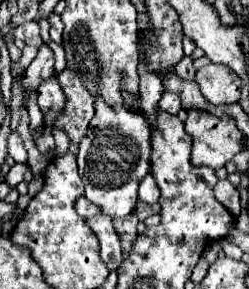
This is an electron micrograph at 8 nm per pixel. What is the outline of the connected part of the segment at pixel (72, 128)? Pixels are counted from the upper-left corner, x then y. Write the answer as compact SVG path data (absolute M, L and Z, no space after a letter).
M70 68L62 72L62 90L68 100L66 100L62 118L56 120L54 128L66 130L66 134L70 136L70 142L78 144L84 138L88 122L92 120L94 98L86 90L82 80L76 76L76 72L72 72Z

